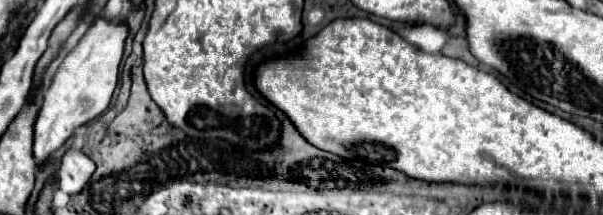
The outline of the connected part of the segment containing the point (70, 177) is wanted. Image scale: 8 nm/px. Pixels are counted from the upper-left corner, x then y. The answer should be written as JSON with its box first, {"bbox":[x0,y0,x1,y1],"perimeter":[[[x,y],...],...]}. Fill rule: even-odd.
{"bbox":[59,148,95,194],"perimeter":[[[69,148],[59,166],[59,188],[67,194],[77,194],[89,182],[95,162],[79,148]]]}

